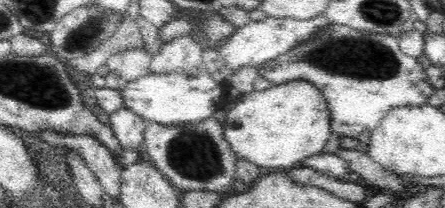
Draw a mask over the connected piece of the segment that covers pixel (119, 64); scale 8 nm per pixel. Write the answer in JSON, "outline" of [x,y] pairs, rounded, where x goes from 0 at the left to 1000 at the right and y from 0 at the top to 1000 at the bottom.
{"outline":[[[297,231],[261,250],[238,308],[247,346],[285,389],[306,385],[337,346],[342,269],[324,231]]]}

